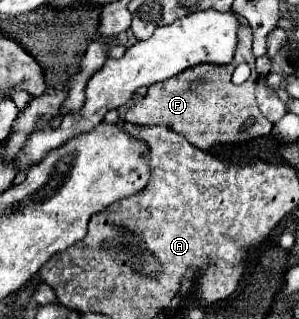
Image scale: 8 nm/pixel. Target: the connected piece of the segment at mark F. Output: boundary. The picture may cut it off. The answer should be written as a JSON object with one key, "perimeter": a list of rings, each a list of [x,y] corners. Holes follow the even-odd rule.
{"perimeter":[[[243,29],[233,65],[227,67],[199,65],[181,73],[181,77],[171,77],[169,81],[161,81],[161,85],[151,85],[147,95],[141,97],[125,113],[125,121],[133,125],[159,123],[179,133],[189,129],[189,135],[183,137],[201,151],[209,151],[213,145],[237,145],[237,143],[245,143],[269,135],[273,123],[269,123],[263,117],[255,99],[255,79],[259,75],[255,71],[255,57],[251,53],[251,43],[253,43],[251,29]],[[239,63],[247,63],[251,67],[251,77],[243,85],[233,85],[231,75]]]}

